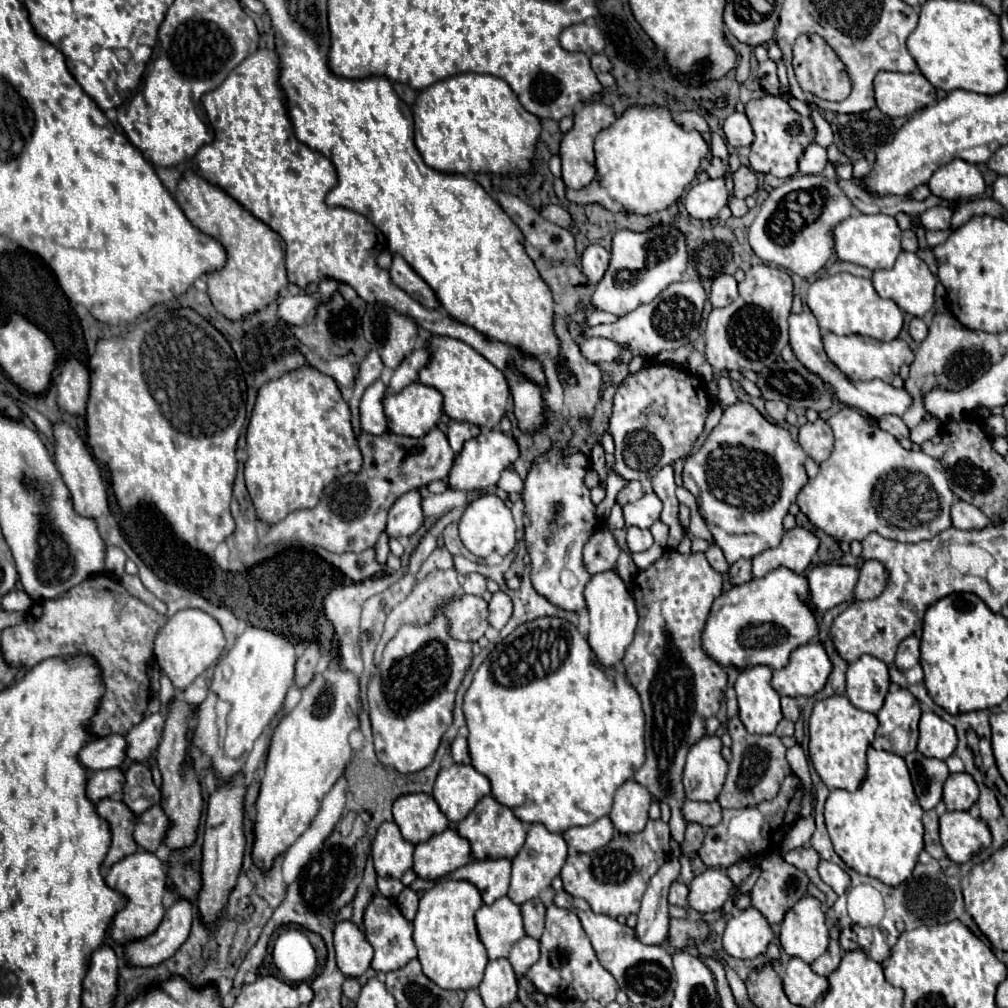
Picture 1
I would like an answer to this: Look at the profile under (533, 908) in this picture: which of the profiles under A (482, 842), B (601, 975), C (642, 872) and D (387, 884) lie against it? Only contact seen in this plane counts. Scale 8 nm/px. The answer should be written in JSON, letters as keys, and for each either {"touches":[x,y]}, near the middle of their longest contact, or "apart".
{"A":"apart","B":{"touches":[544,923]},"C":"apart","D":"apart"}

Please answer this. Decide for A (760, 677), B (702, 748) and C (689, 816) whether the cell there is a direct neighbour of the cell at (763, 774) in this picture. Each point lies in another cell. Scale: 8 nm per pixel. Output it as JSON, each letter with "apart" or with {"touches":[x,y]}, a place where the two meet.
{"A":{"touches":[750,732]},"B":{"touches":[724,781]},"C":{"touches":[719,804]}}

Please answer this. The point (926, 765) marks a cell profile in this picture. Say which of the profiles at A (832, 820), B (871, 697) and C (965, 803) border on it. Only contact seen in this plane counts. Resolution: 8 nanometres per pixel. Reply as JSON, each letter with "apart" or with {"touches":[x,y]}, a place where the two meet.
{"A":{"touches":[912,785]},"B":"apart","C":{"touches":[942,788]}}

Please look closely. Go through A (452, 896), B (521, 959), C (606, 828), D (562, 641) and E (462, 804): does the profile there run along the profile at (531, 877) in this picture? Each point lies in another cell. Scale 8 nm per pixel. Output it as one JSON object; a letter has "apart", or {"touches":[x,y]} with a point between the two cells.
{"A":"apart","B":"apart","C":{"touches":[565,842]},"D":{"touches":[545,827]},"E":"apart"}

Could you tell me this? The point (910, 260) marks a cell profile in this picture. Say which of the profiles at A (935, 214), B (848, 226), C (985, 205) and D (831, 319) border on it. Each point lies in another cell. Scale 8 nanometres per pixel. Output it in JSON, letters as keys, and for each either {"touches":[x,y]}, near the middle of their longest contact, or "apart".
{"A":"apart","B":{"touches":[892,266]},"C":"apart","D":{"touches":[887,298]}}

